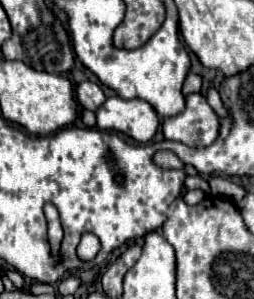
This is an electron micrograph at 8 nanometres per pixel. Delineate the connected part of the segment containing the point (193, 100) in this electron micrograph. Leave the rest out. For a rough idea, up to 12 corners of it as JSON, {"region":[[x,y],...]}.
{"region":[[205,94],[163,122],[167,140],[205,148],[219,136],[219,116]]}

